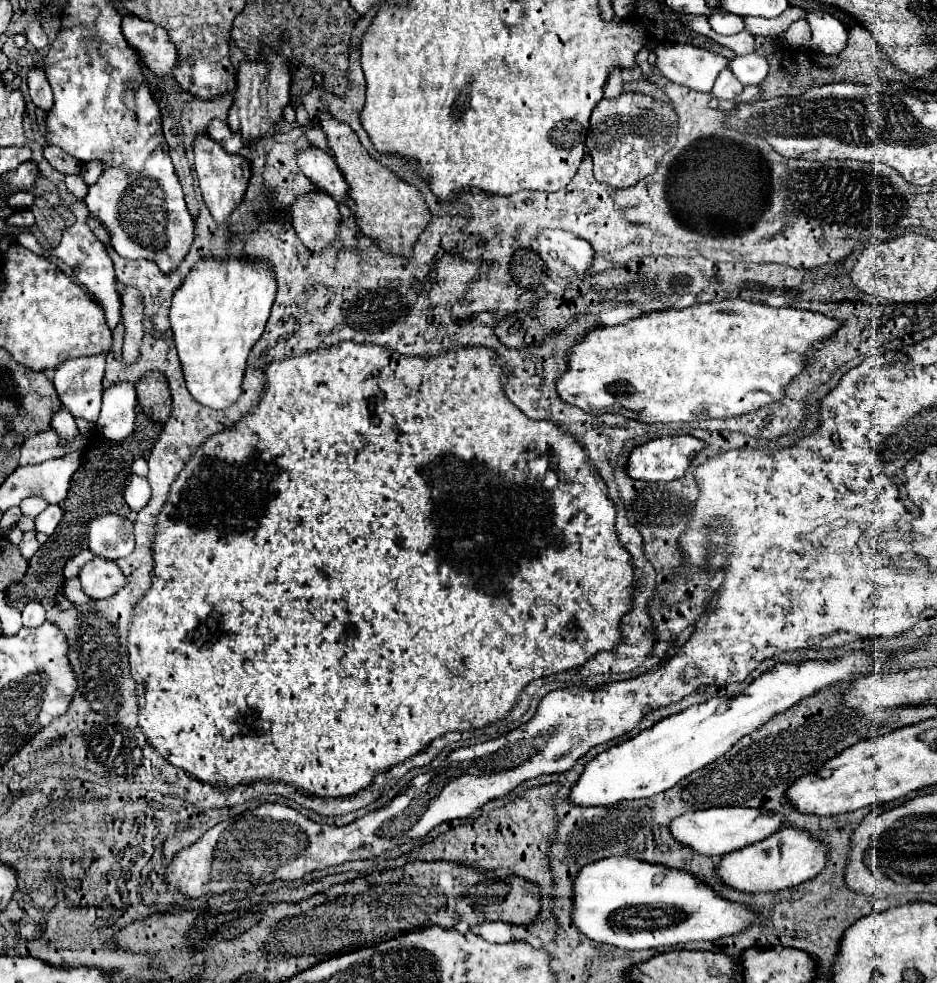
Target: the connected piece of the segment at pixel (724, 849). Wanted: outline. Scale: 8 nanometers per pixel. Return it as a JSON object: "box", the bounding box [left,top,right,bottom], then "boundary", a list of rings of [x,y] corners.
{"box":[670,806,782,856],"boundary":[[[726,806],[726,808],[708,808],[708,810],[696,810],[686,812],[670,822],[670,834],[676,842],[690,848],[696,854],[702,856],[722,856],[732,850],[740,850],[744,846],[750,846],[774,832],[778,832],[782,826],[782,818],[778,814],[766,812],[766,810],[754,810],[754,808],[740,808],[740,806]]]}

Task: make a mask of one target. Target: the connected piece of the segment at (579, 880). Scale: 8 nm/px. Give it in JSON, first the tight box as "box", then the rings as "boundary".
{"box":[572,856,754,950],"boundary":[[[610,856],[598,862],[586,864],[574,878],[572,884],[572,924],[586,938],[610,944],[624,950],[644,950],[644,948],[664,948],[676,946],[694,940],[718,940],[722,936],[736,934],[738,930],[746,930],[746,924],[754,922],[754,912],[746,910],[746,906],[736,906],[724,898],[720,898],[712,888],[702,884],[680,870],[666,870],[664,866],[650,866],[646,862],[638,862],[628,856]]]}

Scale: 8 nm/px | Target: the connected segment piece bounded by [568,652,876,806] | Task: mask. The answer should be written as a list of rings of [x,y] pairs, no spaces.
[[[848,652],[844,658],[834,662],[804,662],[800,666],[778,664],[774,670],[768,670],[754,680],[740,696],[714,696],[704,704],[690,706],[674,716],[668,716],[656,722],[650,730],[600,752],[584,766],[568,794],[568,802],[574,806],[612,806],[622,800],[660,794],[686,778],[690,772],[700,770],[726,754],[738,738],[766,724],[770,716],[794,706],[798,700],[812,696],[824,686],[866,676],[874,672],[874,664],[876,658],[866,652]]]

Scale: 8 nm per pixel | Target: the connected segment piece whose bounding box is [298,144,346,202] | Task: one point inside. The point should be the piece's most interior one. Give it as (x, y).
(319, 166)

